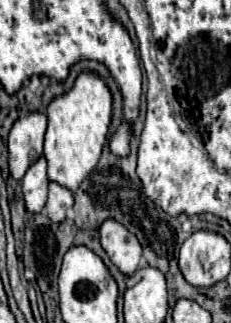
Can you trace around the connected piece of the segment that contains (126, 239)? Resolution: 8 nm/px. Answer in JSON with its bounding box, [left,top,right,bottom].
[99,221,141,275]

